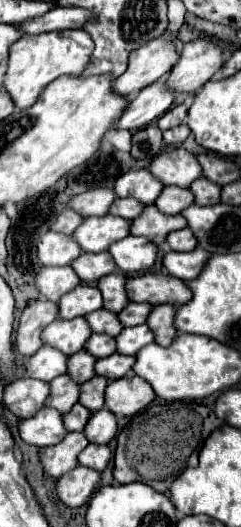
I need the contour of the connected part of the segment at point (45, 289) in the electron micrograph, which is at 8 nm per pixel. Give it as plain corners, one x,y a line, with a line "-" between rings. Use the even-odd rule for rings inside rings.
42,267
36,275
36,285
40,293
54,303
80,283
82,281
78,281
78,275
70,267

